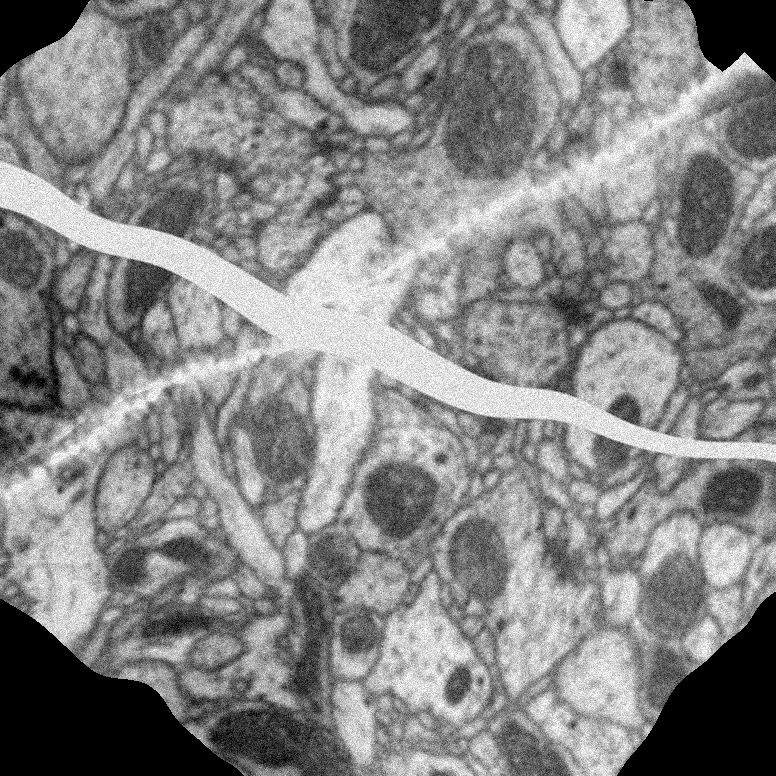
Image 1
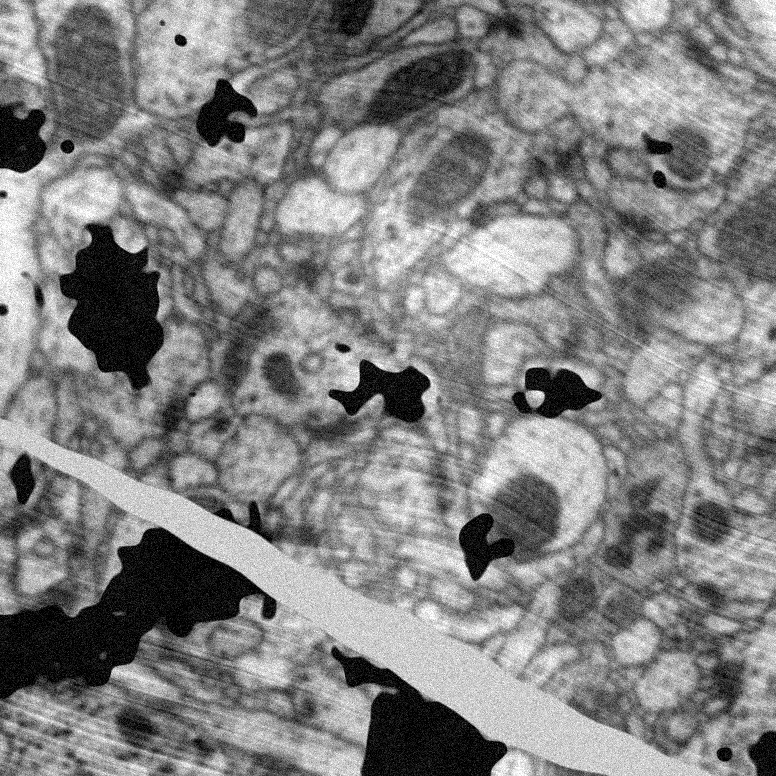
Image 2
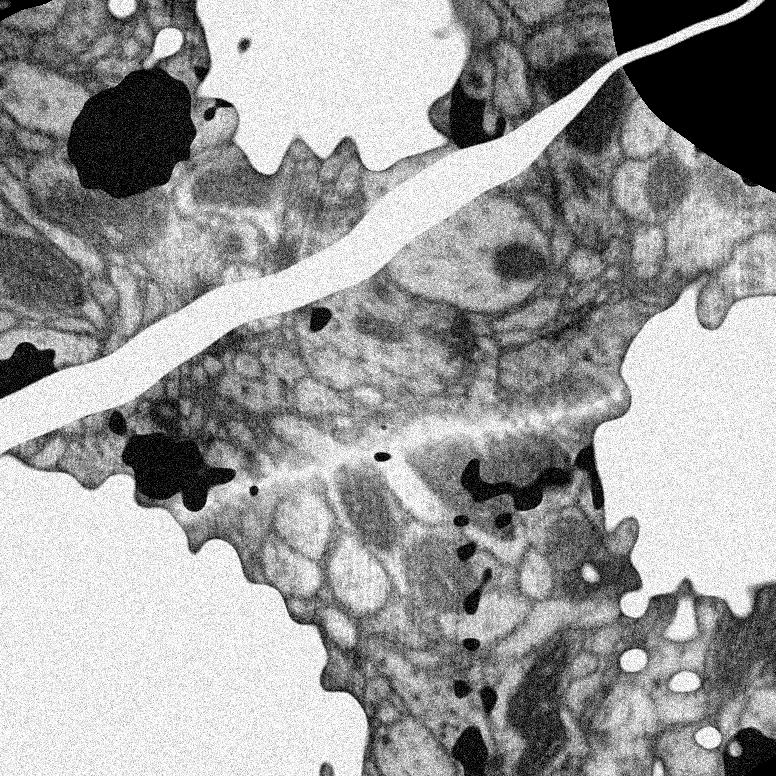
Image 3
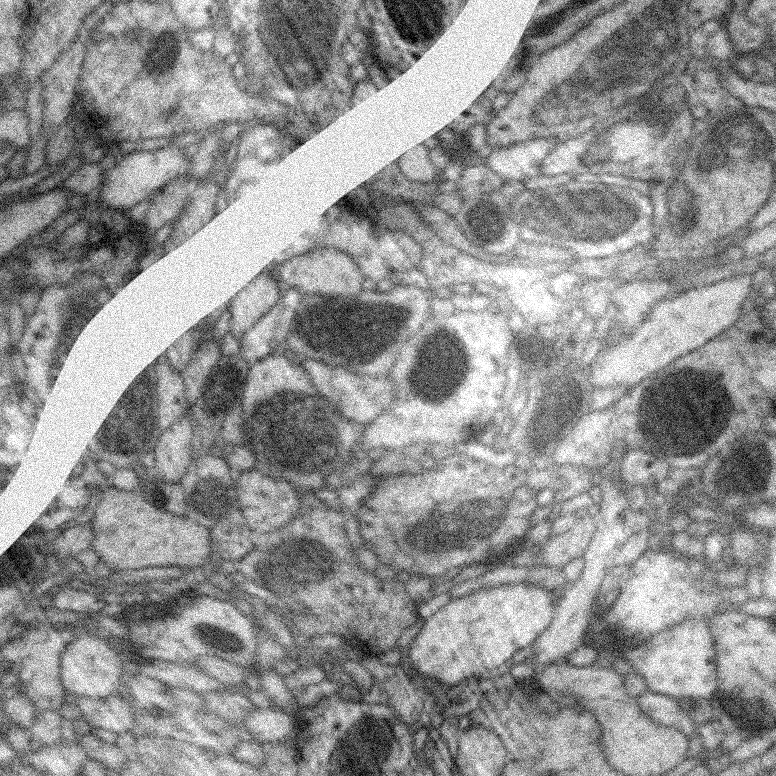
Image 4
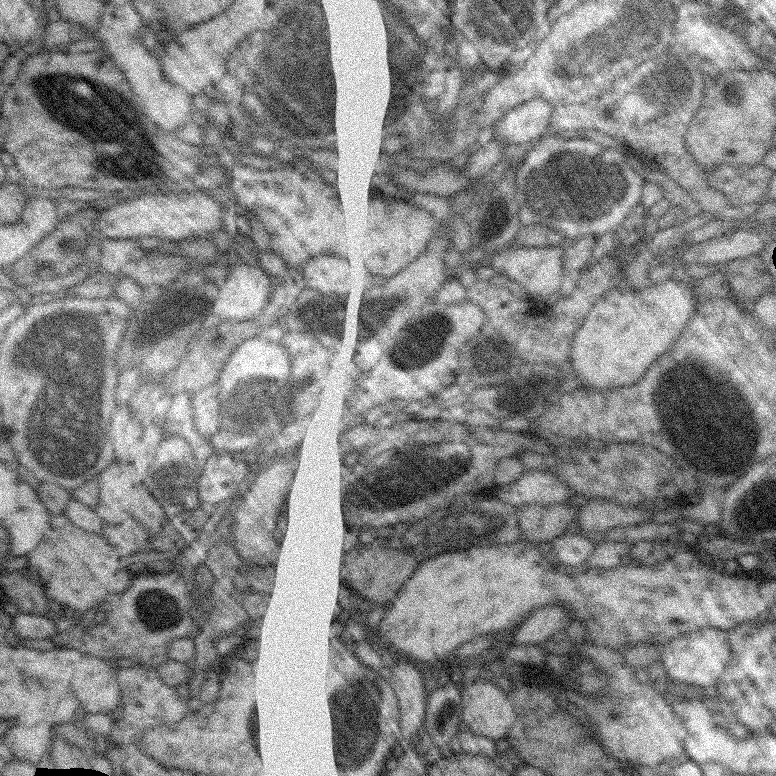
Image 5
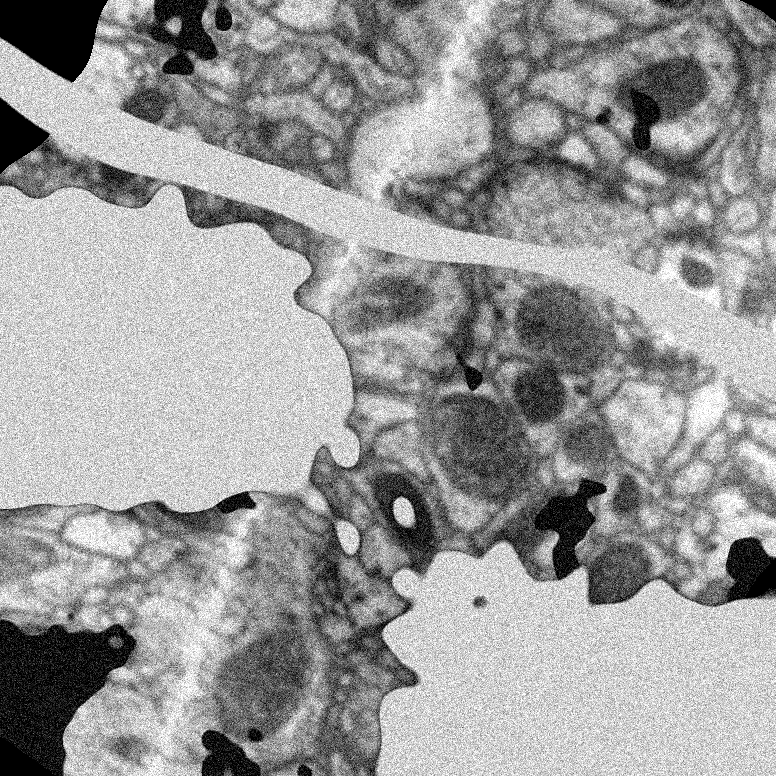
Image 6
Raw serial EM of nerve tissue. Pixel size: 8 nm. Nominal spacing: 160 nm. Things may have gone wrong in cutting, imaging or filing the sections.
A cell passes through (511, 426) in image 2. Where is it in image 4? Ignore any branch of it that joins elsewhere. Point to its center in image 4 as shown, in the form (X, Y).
(481, 630)

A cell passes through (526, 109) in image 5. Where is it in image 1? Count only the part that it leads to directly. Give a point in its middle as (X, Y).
(290, 34)

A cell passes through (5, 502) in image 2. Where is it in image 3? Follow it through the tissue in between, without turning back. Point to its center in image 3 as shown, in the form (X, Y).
(691, 753)

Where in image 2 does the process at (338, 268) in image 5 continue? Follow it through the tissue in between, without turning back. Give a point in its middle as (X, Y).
(357, 158)

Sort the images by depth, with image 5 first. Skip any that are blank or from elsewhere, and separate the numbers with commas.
5, 4, 6, 3, 1, 2

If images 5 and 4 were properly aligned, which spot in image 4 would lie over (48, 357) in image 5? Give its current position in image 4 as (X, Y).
(57, 322)

